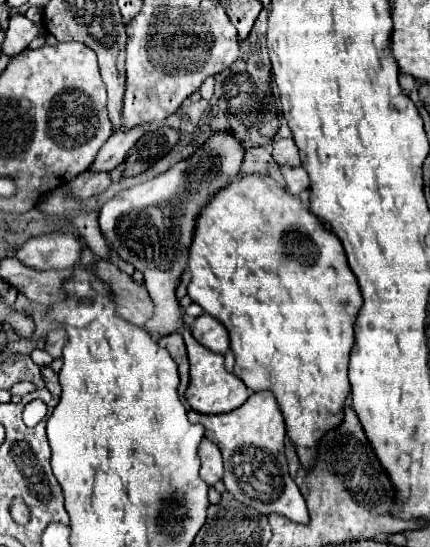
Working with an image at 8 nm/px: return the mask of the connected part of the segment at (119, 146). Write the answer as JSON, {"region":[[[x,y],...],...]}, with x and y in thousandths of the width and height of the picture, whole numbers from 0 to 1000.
{"region":[[[340,229],[326,232],[307,232],[298,239],[265,239],[260,250],[247,258],[247,265],[237,265],[223,294],[209,302],[219,313],[256,313],[265,305],[274,305],[293,280],[302,276],[302,269],[344,239]]]}

